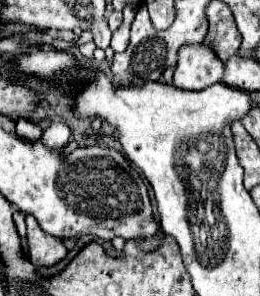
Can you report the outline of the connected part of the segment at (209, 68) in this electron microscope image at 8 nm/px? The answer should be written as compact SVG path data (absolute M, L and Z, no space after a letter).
M184 45L178 51L178 65L174 71L174 87L180 89L204 89L212 83L222 81L224 63L218 59L210 45Z

